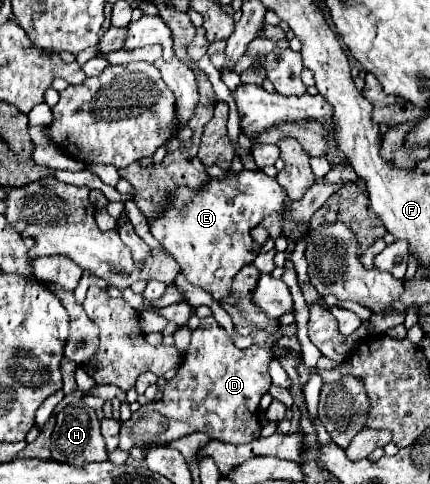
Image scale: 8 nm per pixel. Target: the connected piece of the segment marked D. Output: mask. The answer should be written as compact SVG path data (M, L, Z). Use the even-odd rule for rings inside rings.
M215 317L201 319L201 325L193 331L191 345L177 375L165 383L161 411L149 411L141 417L133 415L129 421L123 421L119 449L131 451L133 447L157 447L193 431L205 431L211 439L223 439L233 445L257 439L261 433L259 401L271 385L271 377L267 373L271 343L283 336L276 332L263 345L237 349Z

